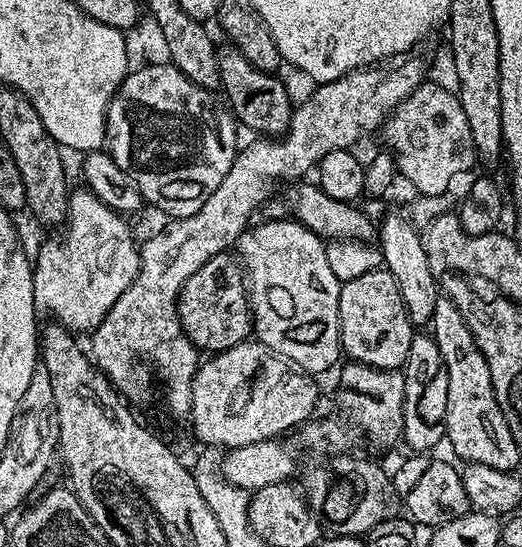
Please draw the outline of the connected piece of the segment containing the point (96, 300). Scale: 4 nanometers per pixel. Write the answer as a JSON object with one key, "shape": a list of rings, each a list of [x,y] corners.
{"shape":[[[84,187],[74,188],[69,195],[67,215],[58,237],[49,237],[37,249],[37,257],[32,258],[33,298],[38,314],[50,313],[74,335],[92,334],[98,323],[111,311],[115,299],[131,287],[141,269],[141,255],[138,242],[133,242],[133,233],[122,214],[107,207],[93,193]]]}

